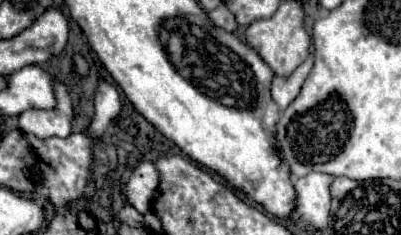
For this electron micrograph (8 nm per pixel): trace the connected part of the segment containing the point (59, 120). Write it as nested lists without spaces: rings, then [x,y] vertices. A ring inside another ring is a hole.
[[[57,83],[55,95],[59,105],[51,111],[39,111],[31,109],[27,113],[19,115],[19,129],[25,133],[31,133],[39,139],[49,139],[49,137],[69,137],[71,135],[71,115],[73,115],[73,105],[71,105],[71,95],[69,89],[63,83]]]

